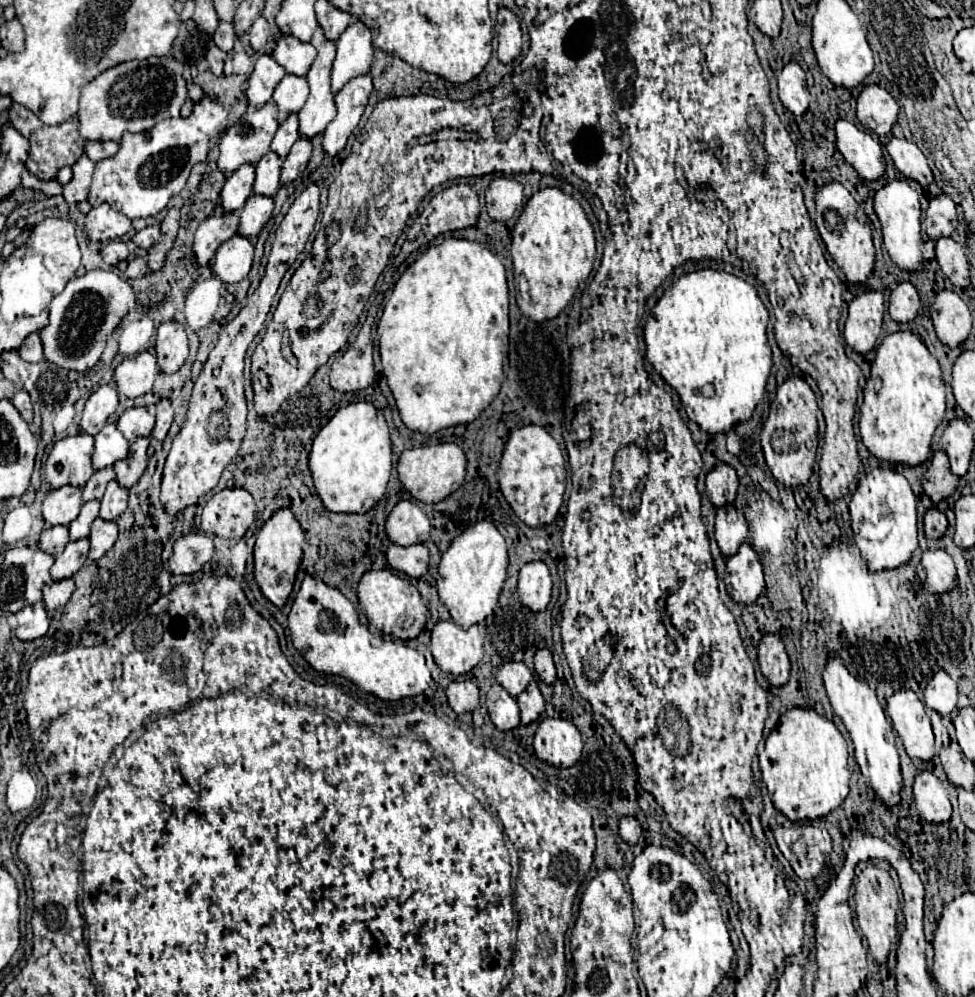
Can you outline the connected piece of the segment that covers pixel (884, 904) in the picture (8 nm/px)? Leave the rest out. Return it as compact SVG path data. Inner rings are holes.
M866 866L856 884L854 900L856 900L856 916L858 916L860 930L868 940L868 948L870 948L876 964L882 966L888 962L888 958L896 950L896 942L898 942L896 914L900 910L900 904L898 904L898 894L896 894L890 874L876 866Z

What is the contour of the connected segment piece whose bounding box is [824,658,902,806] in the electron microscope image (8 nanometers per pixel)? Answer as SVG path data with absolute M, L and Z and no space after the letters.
M832 658L826 664L824 670L824 686L830 698L830 704L834 712L844 722L852 744L854 744L854 756L858 762L858 768L866 780L866 784L874 790L874 796L884 802L886 806L900 804L900 790L902 790L902 772L900 772L900 758L896 750L896 736L892 726L886 722L884 710L876 698L876 694L850 676L850 672L844 668L840 658Z

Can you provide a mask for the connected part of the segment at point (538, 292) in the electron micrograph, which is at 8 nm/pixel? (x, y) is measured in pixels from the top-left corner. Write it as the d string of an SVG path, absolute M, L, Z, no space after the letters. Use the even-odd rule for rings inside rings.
M544 188L526 202L512 230L510 254L520 312L534 322L550 320L568 306L580 282L592 272L596 256L594 230L582 206L572 196L566 196L558 188Z

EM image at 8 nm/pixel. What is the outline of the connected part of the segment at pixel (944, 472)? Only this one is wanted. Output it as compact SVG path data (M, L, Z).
M936 452L930 468L922 480L924 492L932 502L940 502L944 498L950 498L956 492L958 486L958 476L954 476L950 472L950 464L948 464L948 456L944 452Z

